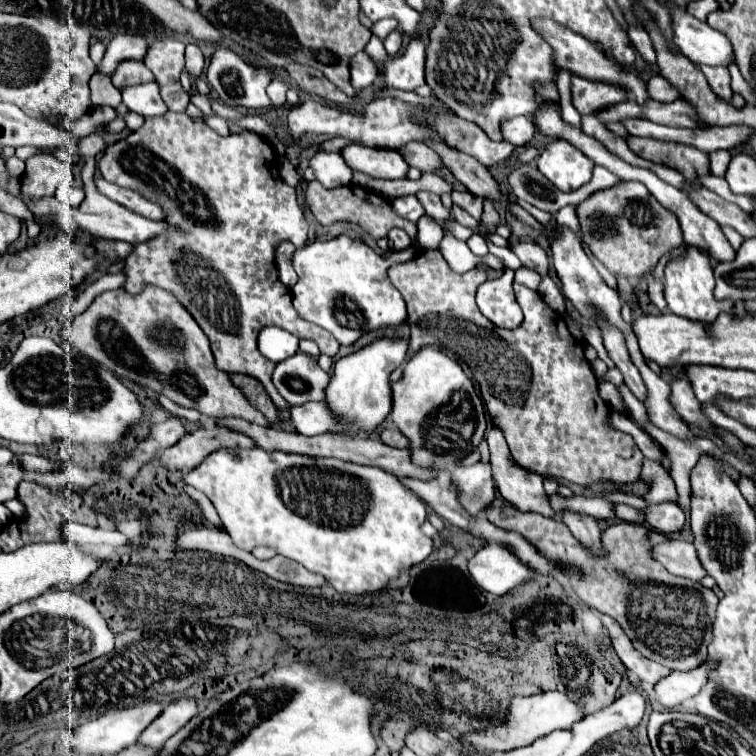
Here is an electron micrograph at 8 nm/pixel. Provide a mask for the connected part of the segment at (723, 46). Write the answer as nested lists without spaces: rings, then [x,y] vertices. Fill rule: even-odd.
[[[670,7],[674,17],[674,43],[696,65],[728,67],[734,61],[732,43],[720,31],[692,19],[688,11]]]

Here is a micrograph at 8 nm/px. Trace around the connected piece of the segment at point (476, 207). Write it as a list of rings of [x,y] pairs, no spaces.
[[[454,191],[454,193],[452,193],[452,203],[458,205],[458,207],[462,207],[462,209],[468,211],[474,219],[480,221],[480,215],[482,215],[482,199],[480,199],[480,197],[476,197],[476,195],[468,193],[468,191],[464,191],[464,193]]]

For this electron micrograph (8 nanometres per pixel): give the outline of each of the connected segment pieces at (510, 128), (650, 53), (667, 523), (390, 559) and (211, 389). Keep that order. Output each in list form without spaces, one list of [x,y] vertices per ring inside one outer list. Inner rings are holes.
[[[528,115],[514,117],[510,121],[504,121],[504,125],[502,125],[504,139],[510,141],[514,147],[530,143],[532,137],[534,137],[534,133],[536,133],[536,125],[532,123],[532,119]]]
[[[630,27],[628,29],[628,37],[630,37],[632,45],[636,47],[636,51],[640,53],[640,57],[646,63],[654,65],[656,63],[656,51],[654,51],[654,45],[652,45],[652,39],[650,39],[648,31],[642,29],[642,27]]]
[[[660,503],[660,505],[650,505],[644,509],[646,521],[650,527],[664,535],[672,535],[674,531],[680,531],[684,525],[684,511],[676,503]]]
[[[252,447],[252,449],[218,449],[214,453],[210,453],[196,469],[192,469],[190,473],[184,475],[184,481],[188,485],[192,485],[194,489],[202,491],[212,505],[216,507],[228,535],[232,537],[232,541],[244,549],[244,551],[252,551],[258,545],[264,547],[272,547],[278,555],[284,555],[288,559],[298,561],[300,565],[304,565],[308,571],[312,573],[320,573],[326,577],[326,581],[340,593],[366,593],[366,591],[380,591],[384,587],[388,587],[392,581],[396,581],[400,577],[400,573],[416,563],[422,563],[430,553],[432,553],[432,539],[426,537],[420,531],[420,525],[426,521],[426,503],[408,487],[404,487],[394,475],[378,469],[378,467],[366,467],[366,465],[356,465],[356,463],[346,463],[340,459],[322,459],[322,457],[306,457],[306,455],[290,455],[290,453],[282,453],[282,451],[264,451],[262,447]]]
[[[146,285],[138,295],[130,295],[122,287],[114,291],[104,291],[92,301],[92,305],[82,315],[78,315],[72,323],[66,323],[62,333],[68,347],[78,349],[82,355],[96,359],[98,363],[104,363],[116,375],[128,377],[148,391],[166,395],[168,399],[172,399],[182,407],[198,409],[202,415],[210,415],[216,419],[240,417],[256,425],[268,425],[264,415],[260,415],[260,411],[256,411],[244,399],[242,391],[232,385],[228,373],[216,369],[208,337],[204,335],[196,319],[192,319],[188,309],[176,299],[176,295],[166,289],[160,289],[156,285]]]

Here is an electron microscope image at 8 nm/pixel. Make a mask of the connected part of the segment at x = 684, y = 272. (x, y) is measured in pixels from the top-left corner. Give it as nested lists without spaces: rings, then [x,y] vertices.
[[[688,247],[686,257],[680,257],[680,259],[674,259],[674,261],[668,263],[664,283],[666,283],[666,287],[664,287],[666,303],[668,303],[670,311],[676,313],[676,315],[682,315],[682,317],[686,317],[690,321],[698,321],[698,323],[706,323],[706,325],[712,325],[714,319],[720,313],[738,315],[736,313],[736,305],[734,305],[732,299],[716,299],[714,297],[716,283],[714,283],[710,261],[696,247]]]

